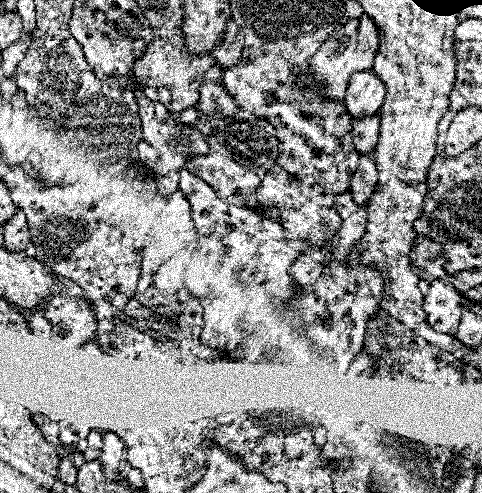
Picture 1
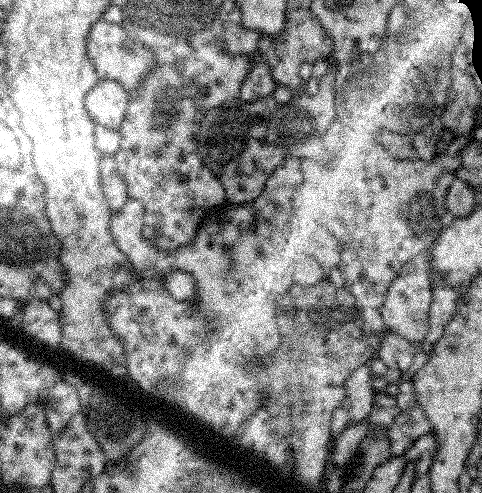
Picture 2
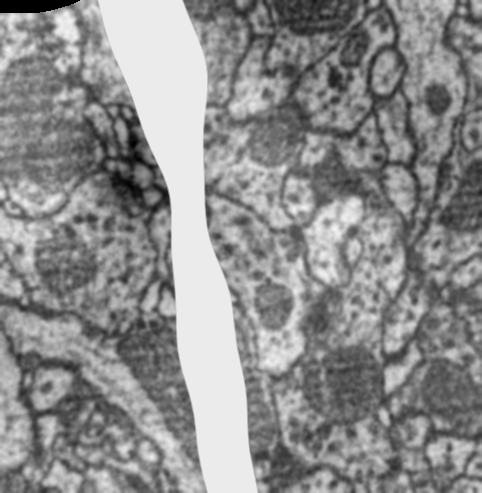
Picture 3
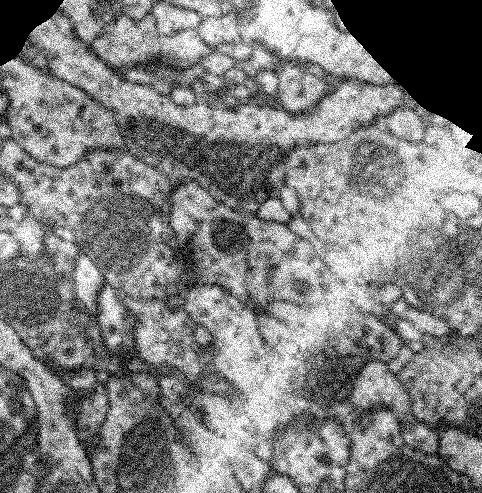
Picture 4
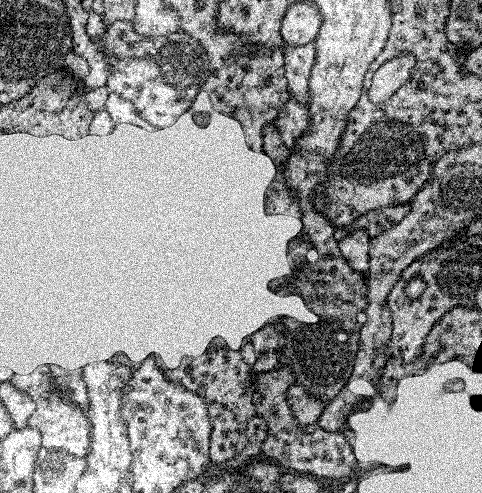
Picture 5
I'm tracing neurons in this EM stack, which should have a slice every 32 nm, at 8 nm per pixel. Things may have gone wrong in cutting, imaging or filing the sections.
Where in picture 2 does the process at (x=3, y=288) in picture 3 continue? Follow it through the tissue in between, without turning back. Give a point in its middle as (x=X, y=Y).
(x=460, y=199)

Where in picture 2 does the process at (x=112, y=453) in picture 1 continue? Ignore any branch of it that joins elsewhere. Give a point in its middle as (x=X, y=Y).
(x=359, y=389)

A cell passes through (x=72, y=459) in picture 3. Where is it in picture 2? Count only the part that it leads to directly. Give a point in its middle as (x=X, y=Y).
(x=405, y=399)

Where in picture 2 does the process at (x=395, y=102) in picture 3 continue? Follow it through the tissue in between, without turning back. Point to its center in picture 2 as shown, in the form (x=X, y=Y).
(x=107, y=141)

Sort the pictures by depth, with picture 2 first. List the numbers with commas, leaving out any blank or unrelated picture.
2, 1, 5, 4, 3

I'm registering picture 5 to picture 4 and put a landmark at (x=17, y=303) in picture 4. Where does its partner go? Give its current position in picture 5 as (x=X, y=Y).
(x=334, y=350)

